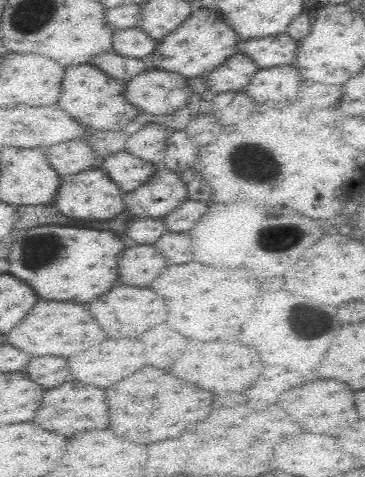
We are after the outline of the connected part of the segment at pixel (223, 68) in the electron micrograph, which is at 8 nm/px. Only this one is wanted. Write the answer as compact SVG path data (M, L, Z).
M236 52L199 81L203 98L218 93L238 92L250 84L258 65L242 52Z

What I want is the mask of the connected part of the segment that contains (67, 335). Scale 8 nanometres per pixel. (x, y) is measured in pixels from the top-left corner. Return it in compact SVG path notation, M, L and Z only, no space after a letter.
M40 300L26 318L6 335L6 344L20 348L22 352L34 354L34 356L70 356L76 352L84 352L94 344L100 344L104 340L102 328L96 324L90 312L82 304L68 304L68 302L52 302L52 300Z

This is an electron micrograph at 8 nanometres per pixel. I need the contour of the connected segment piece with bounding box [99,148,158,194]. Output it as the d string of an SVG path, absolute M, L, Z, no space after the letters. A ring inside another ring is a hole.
M123 148L114 152L102 152L99 166L124 194L136 190L146 180L150 180L150 176L158 167Z

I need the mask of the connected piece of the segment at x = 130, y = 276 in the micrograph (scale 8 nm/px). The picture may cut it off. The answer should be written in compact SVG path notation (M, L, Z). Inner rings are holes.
M128 244L120 252L116 268L120 284L146 288L166 268L166 258L154 245Z

